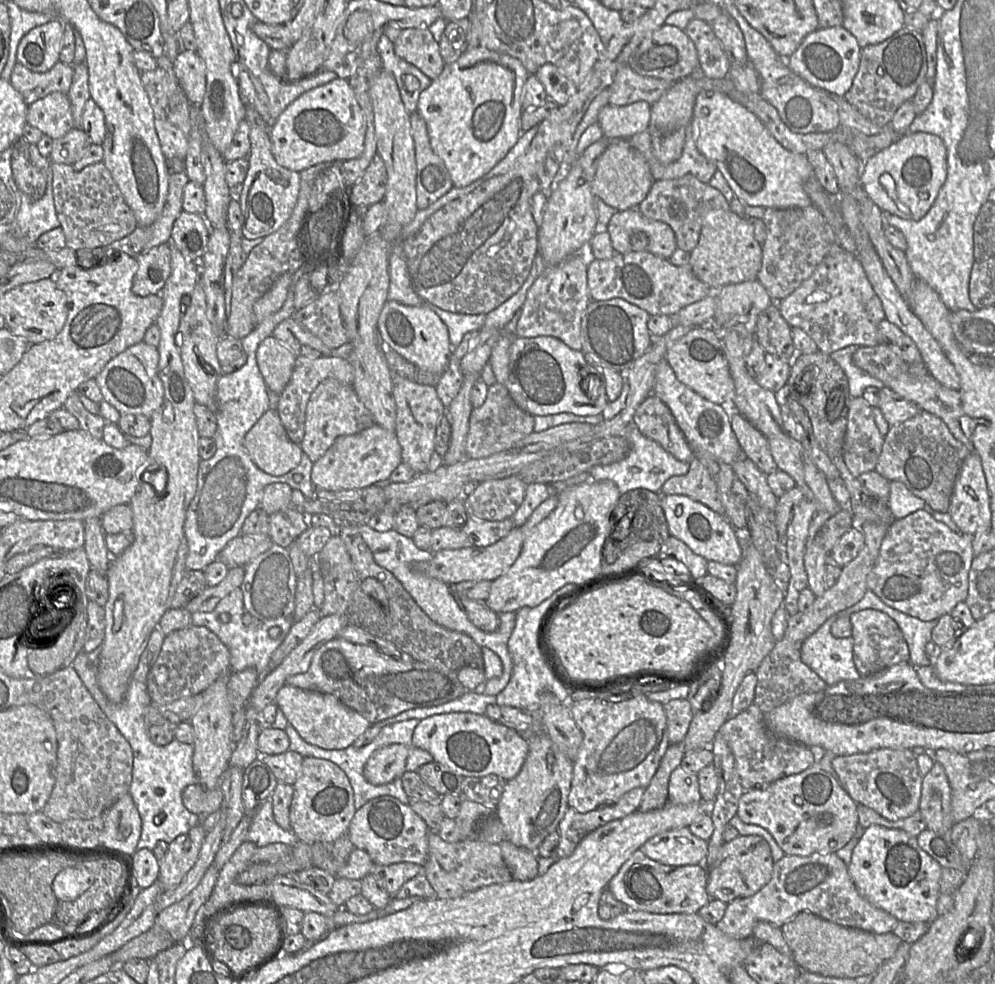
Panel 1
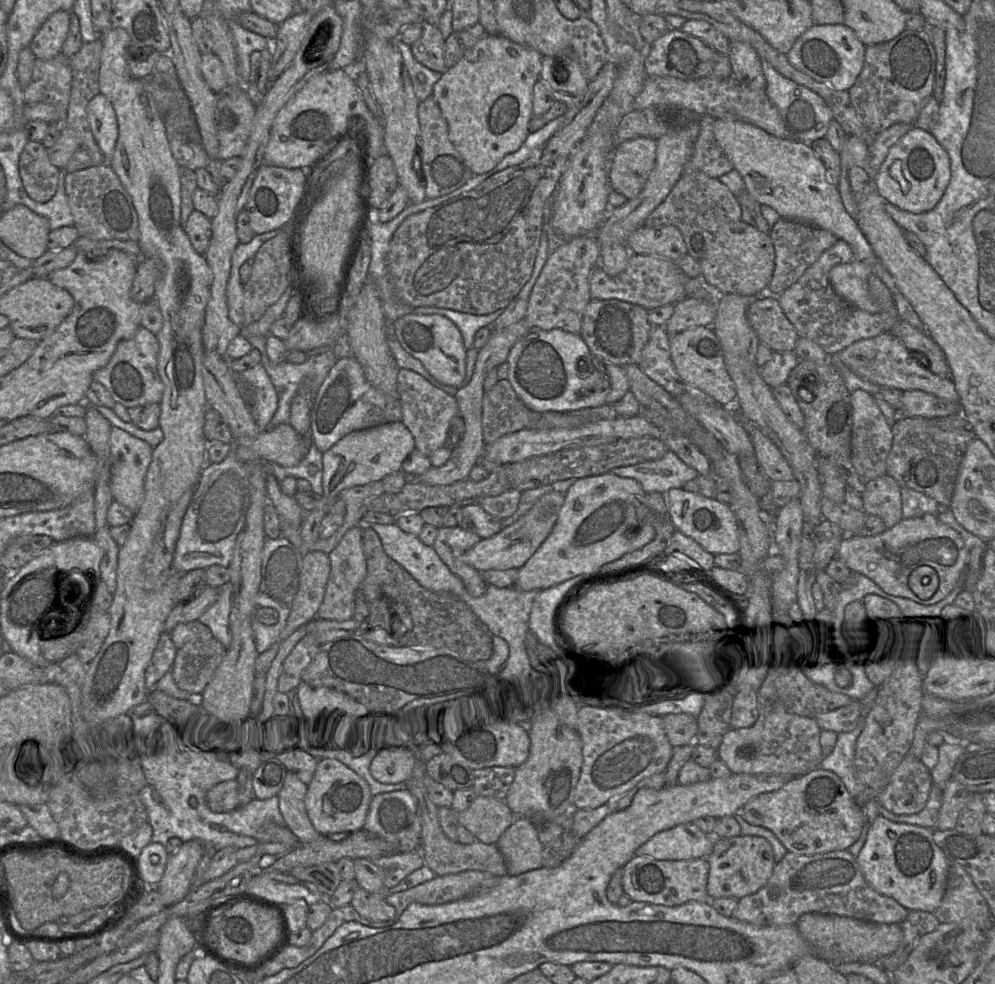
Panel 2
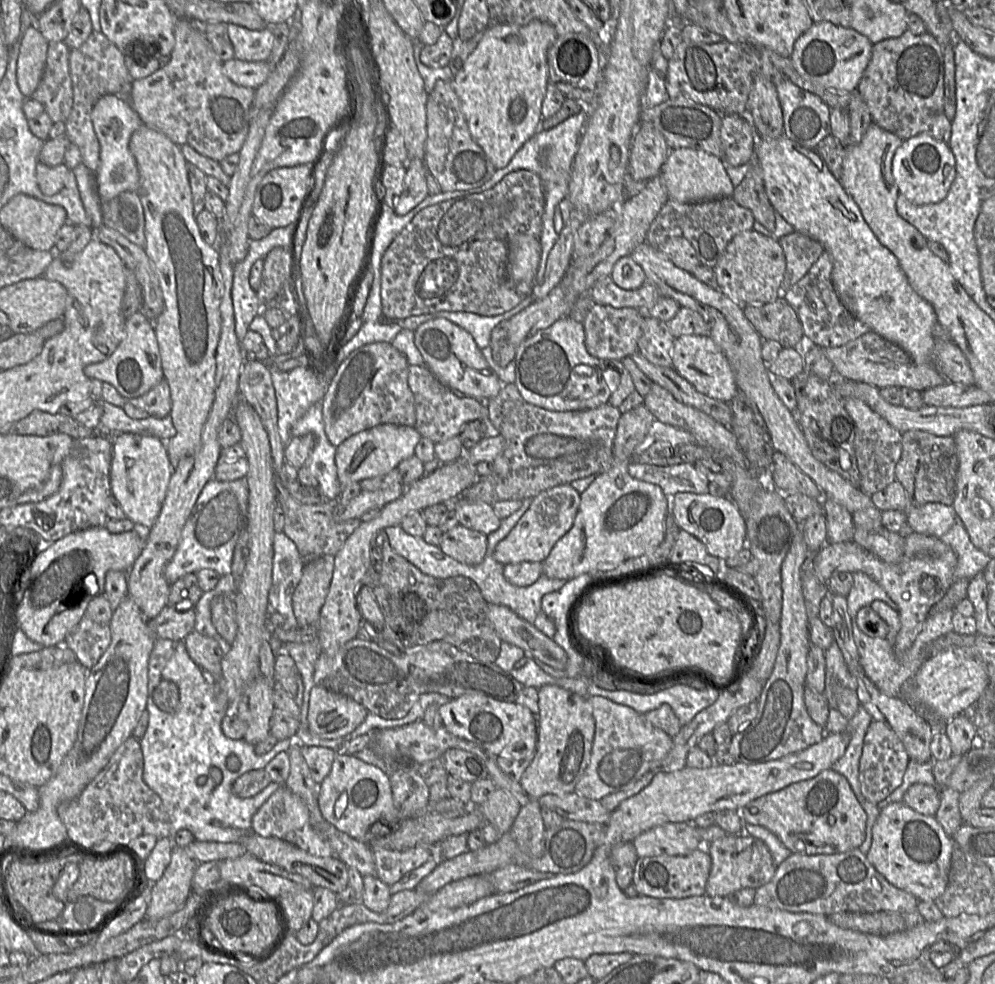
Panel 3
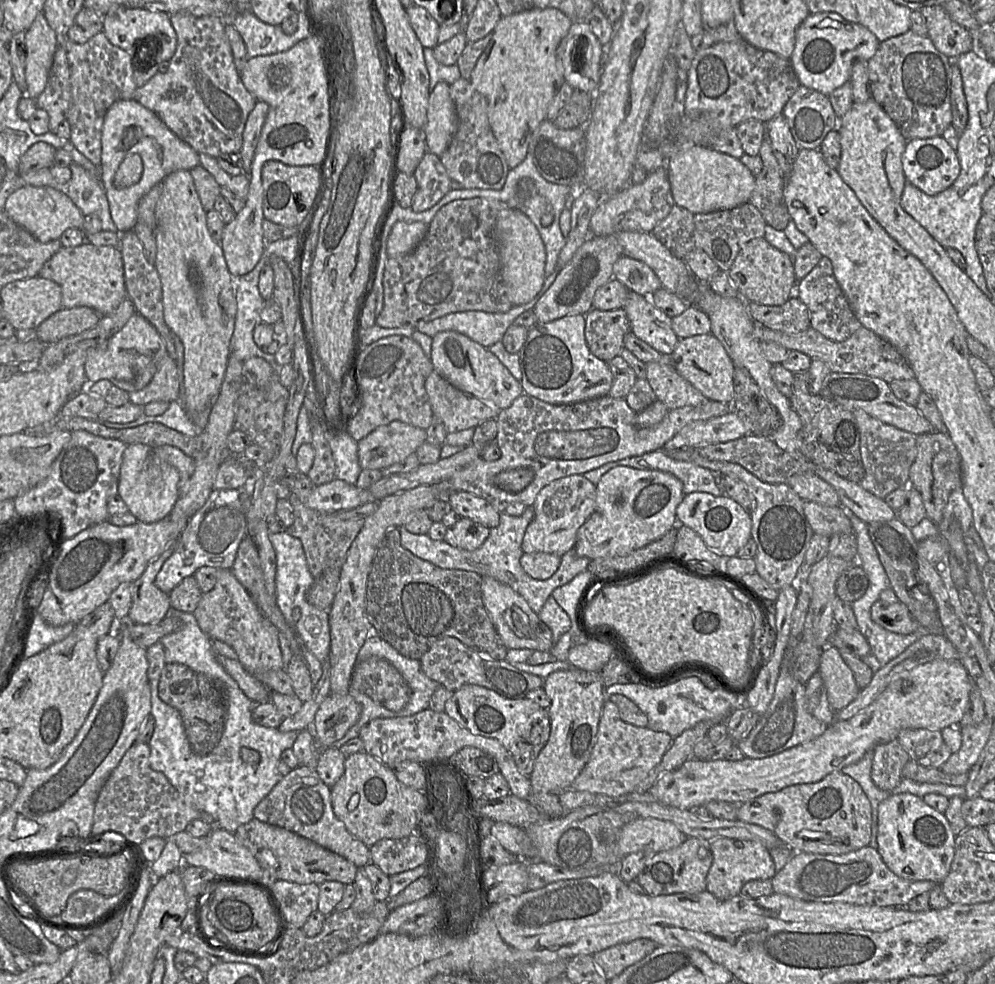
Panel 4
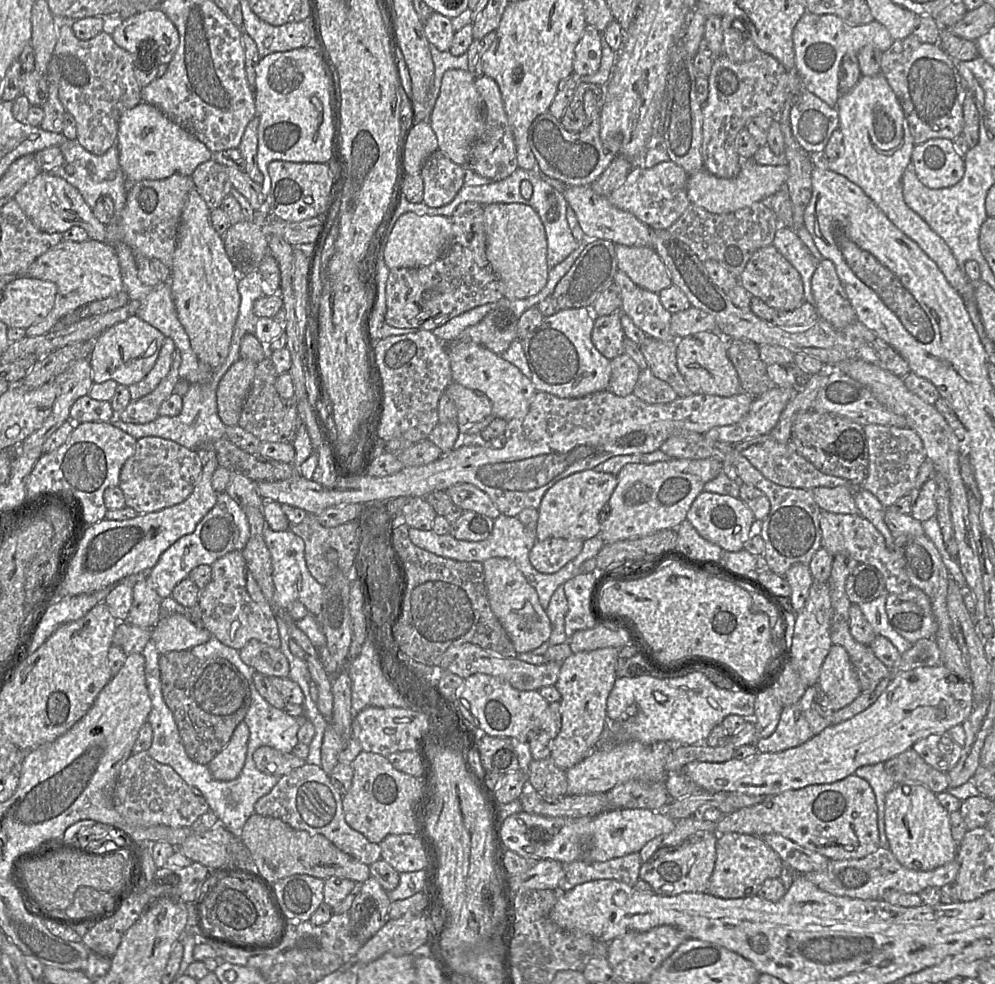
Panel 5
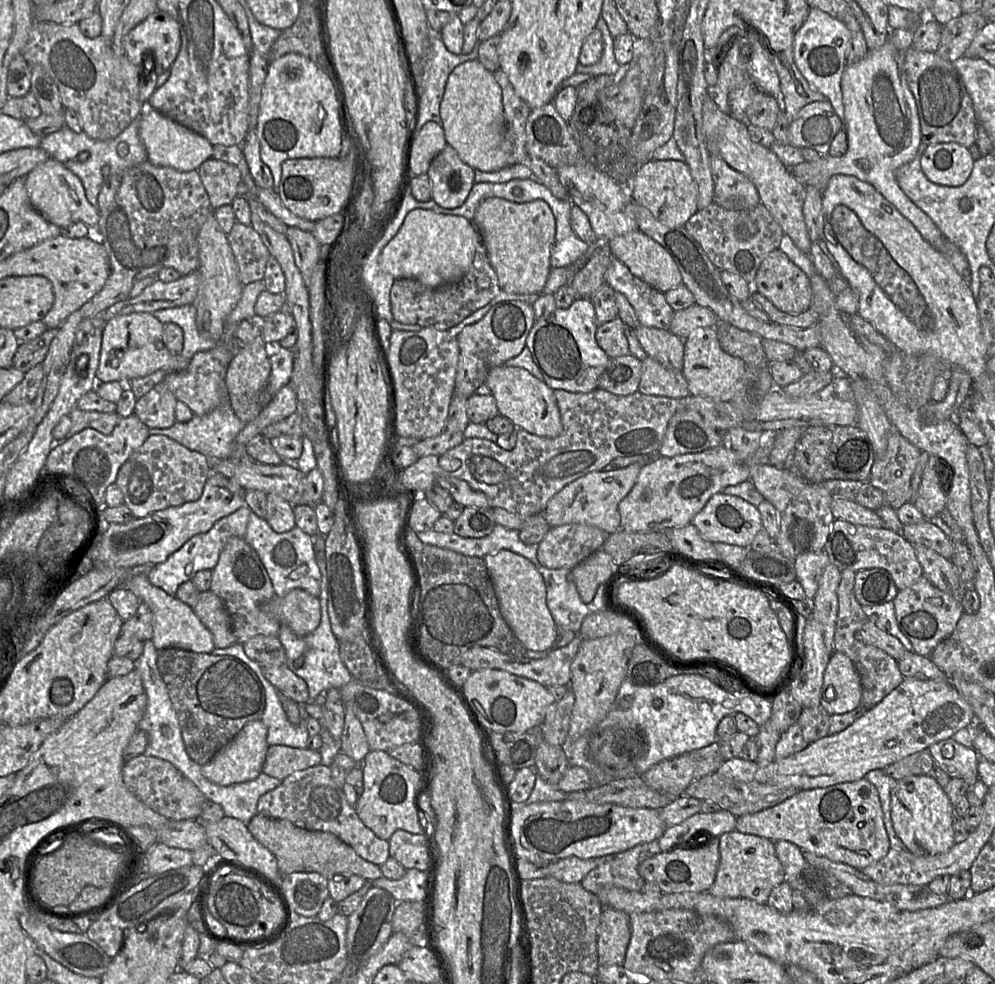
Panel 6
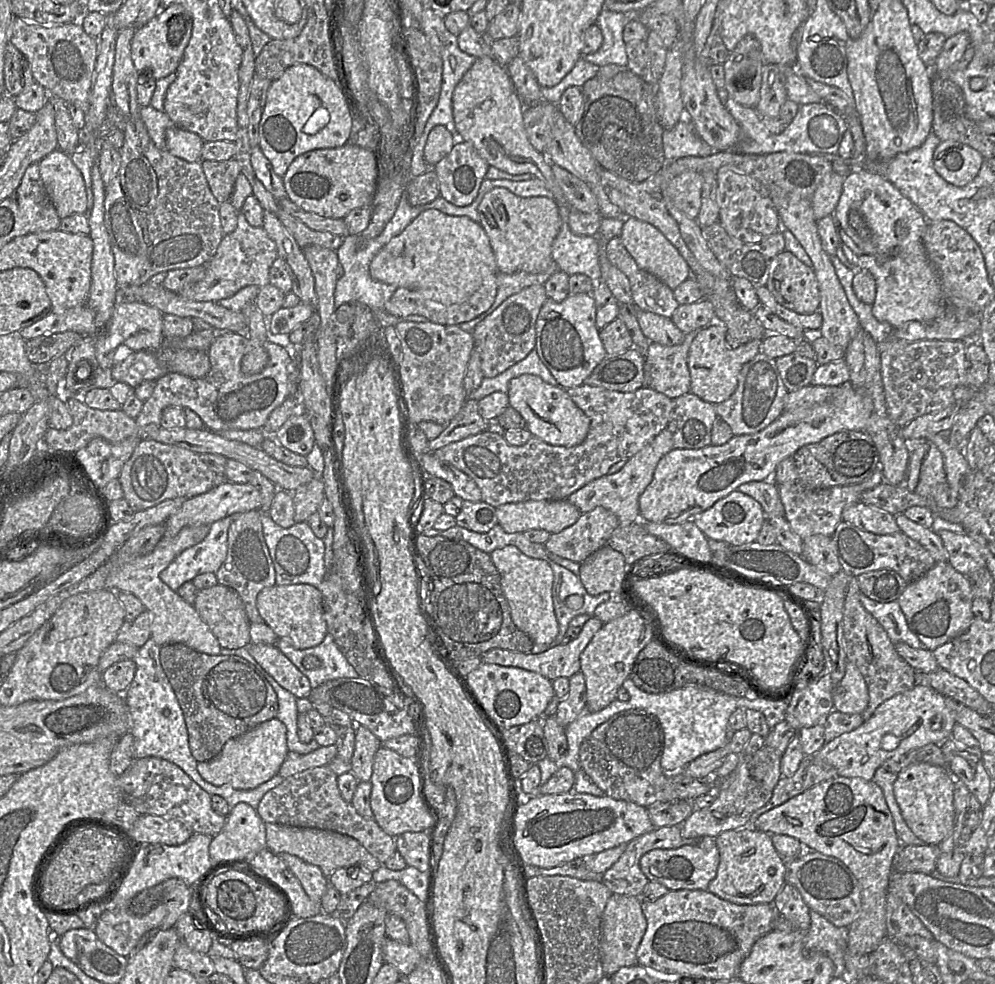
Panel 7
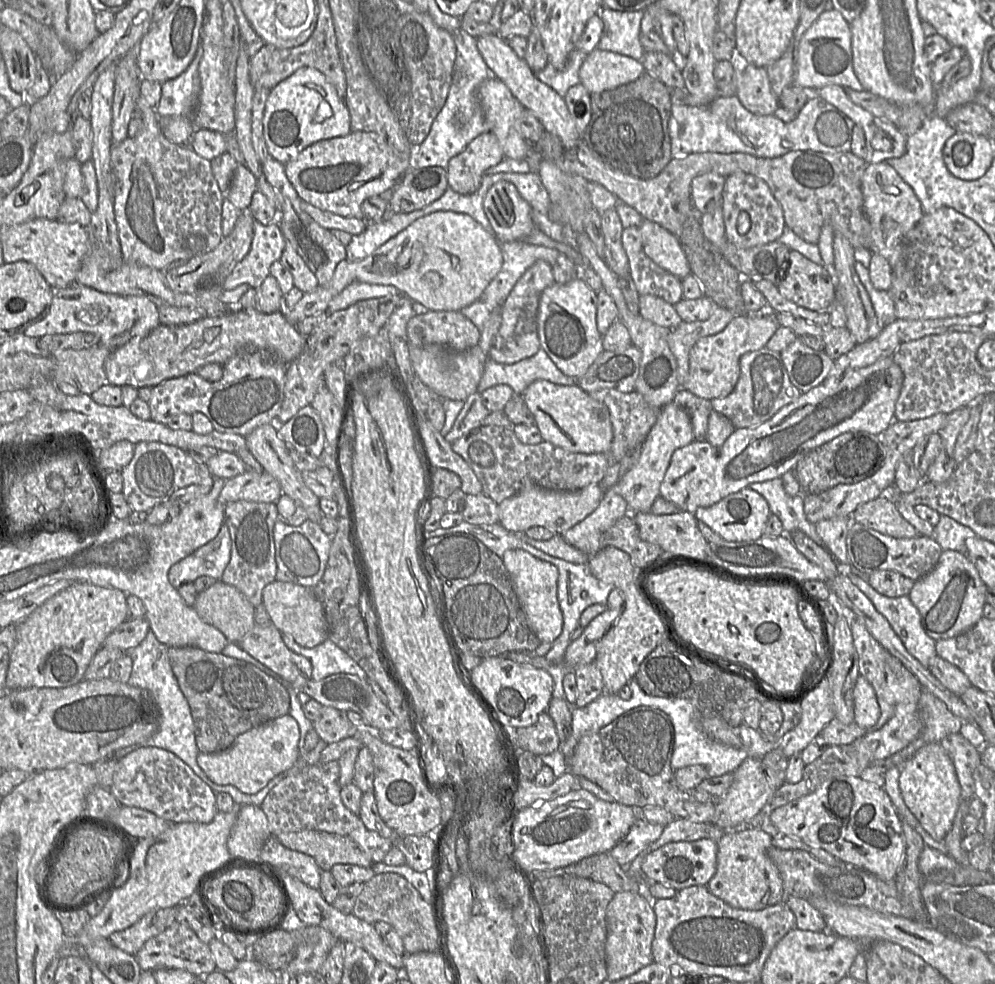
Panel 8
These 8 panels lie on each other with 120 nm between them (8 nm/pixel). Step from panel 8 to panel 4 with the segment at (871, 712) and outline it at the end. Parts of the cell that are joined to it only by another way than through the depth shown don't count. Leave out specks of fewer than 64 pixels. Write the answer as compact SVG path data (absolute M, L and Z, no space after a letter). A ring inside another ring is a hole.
M827 645L824 648L818 672L826 688L829 705L834 712L842 710L857 697L860 689L853 672L836 647Z

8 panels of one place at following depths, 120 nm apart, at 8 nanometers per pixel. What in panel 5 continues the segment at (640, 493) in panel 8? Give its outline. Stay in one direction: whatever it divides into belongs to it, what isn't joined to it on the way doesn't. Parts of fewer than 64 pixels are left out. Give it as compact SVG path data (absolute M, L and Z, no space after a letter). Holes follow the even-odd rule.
M593 469L576 472L557 481L545 492L539 505L539 517L536 523L537 541L547 538L587 540L595 537L600 531L602 520L608 516L608 502L616 486L616 475L597 472Z

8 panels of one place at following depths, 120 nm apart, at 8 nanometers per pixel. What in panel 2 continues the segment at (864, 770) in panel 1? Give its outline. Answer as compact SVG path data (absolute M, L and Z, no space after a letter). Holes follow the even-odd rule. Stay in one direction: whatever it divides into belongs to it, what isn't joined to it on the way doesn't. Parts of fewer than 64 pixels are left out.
M908 754L875 801L896 815L912 815L924 809L932 787L928 768L919 758Z

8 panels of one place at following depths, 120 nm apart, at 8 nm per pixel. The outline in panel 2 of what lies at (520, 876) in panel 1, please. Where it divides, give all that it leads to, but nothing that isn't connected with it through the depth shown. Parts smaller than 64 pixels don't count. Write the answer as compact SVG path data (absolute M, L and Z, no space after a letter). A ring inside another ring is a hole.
M516 817L496 843L502 853L508 875L519 875L543 867L543 845L538 839L536 825L525 817Z

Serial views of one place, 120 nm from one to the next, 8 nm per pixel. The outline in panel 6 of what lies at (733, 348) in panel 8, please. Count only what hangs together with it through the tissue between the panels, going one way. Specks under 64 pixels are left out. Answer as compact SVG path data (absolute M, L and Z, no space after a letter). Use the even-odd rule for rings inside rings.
M697 328L684 339L682 373L693 396L710 397L720 401L731 401L746 371L745 362L723 351L715 328Z

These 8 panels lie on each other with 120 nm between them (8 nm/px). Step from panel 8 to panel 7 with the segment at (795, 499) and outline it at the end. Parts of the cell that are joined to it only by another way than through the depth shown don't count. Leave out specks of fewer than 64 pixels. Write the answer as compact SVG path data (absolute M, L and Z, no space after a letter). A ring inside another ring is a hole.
M774 473L762 481L750 481L741 484L737 490L760 503L766 514L766 520L771 517L784 517L785 510L774 481Z

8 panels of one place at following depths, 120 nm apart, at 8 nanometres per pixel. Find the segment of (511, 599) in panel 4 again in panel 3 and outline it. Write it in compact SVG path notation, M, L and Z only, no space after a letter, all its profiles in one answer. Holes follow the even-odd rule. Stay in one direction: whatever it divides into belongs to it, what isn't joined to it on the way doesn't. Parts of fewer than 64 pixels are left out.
M487 604L487 608L489 619L502 642L523 649L528 659L540 660L557 670L566 669L566 653L553 639L506 606Z

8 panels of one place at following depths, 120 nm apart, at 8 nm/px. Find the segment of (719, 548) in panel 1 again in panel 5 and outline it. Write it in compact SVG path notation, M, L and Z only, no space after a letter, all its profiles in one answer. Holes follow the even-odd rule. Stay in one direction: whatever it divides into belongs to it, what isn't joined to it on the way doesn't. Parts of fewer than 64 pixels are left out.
M702 491L692 502L686 520L705 540L726 552L737 552L744 545L761 521L756 520L752 510L739 498L730 495Z

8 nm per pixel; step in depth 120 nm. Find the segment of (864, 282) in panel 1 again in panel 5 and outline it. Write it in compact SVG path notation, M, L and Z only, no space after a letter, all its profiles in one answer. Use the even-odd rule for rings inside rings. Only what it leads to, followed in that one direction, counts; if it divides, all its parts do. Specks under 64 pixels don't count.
M828 259L818 262L811 278L812 301L819 317L841 329L857 320L856 313L838 278L834 264Z

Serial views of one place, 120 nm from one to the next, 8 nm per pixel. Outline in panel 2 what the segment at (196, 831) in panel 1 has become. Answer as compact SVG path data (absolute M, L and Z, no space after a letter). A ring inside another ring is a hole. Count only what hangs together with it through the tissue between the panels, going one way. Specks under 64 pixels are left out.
M189 840L168 856L163 875L154 886L166 907L181 901L191 891L191 880L204 852L201 842Z

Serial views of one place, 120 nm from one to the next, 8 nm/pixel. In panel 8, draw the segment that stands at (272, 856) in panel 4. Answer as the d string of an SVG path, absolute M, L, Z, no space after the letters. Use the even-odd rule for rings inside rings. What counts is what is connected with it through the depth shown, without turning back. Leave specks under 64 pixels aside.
M320 830L273 833L280 843L313 857L321 871L331 871L336 864L372 867L372 860L351 838Z

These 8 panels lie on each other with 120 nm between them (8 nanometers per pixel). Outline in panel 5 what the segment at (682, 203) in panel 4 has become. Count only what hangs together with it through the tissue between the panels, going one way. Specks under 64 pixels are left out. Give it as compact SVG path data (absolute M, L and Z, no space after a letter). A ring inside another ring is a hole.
M741 159L740 171L734 178L719 178L704 168L689 175L687 195L691 204L710 213L728 214L772 196L785 186L787 177L786 165L764 166L756 163L753 159Z

